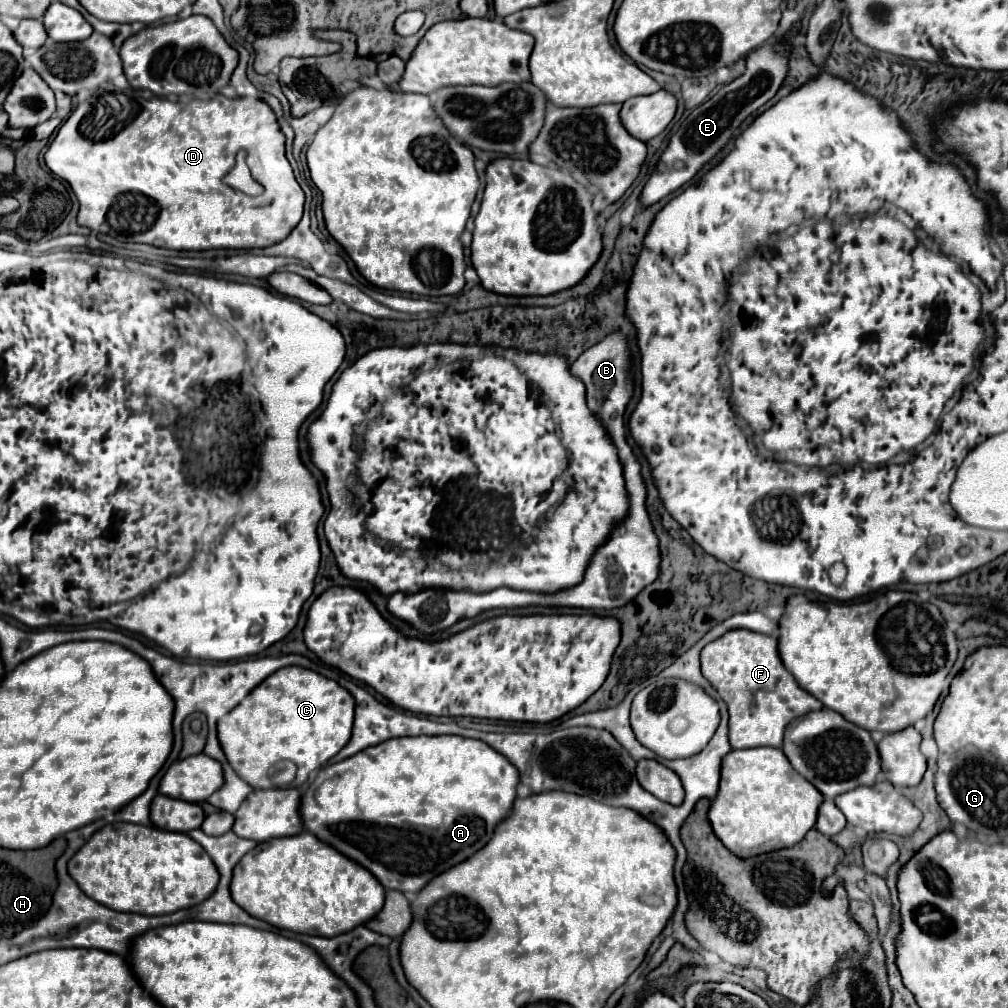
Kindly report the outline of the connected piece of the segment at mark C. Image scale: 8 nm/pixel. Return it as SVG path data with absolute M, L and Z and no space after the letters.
M284 667L258 685L250 697L244 697L238 709L232 709L218 721L218 739L238 777L254 789L272 787L268 769L282 759L296 763L300 771L296 773L294 785L300 785L350 741L352 721L354 697L344 687L316 671Z

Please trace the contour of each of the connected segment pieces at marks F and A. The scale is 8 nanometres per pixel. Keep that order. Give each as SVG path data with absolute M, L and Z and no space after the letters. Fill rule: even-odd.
M734 629L734 631L728 631L726 635L722 635L720 639L708 643L702 649L700 661L702 661L702 675L716 687L716 691L728 705L732 749L750 749L750 747L762 747L762 745L782 747L786 725L792 719L824 707L816 697L812 697L802 687L798 687L794 677L786 671L786 667L782 665L780 653L778 653L776 637L762 635L756 631L748 631L748 629Z
M418 735L418 737L402 737L402 739L390 739L384 741L382 745L372 745L370 749L364 749L362 753L356 753L350 759L344 759L342 763L334 763L326 769L320 769L316 775L316 781L310 783L310 787L304 791L304 799L300 805L300 815L304 829L316 835L318 839L330 843L334 849L340 853L346 853L346 857L354 859L356 863L364 865L386 889L396 889L402 893L418 893L428 881L450 869L452 865L458 865L472 857L476 851L480 851L484 845L494 835L494 829L512 813L512 805L516 799L516 787L518 787L520 773L514 769L514 765L502 755L490 749L480 739L468 739L468 737L458 737L458 735Z

